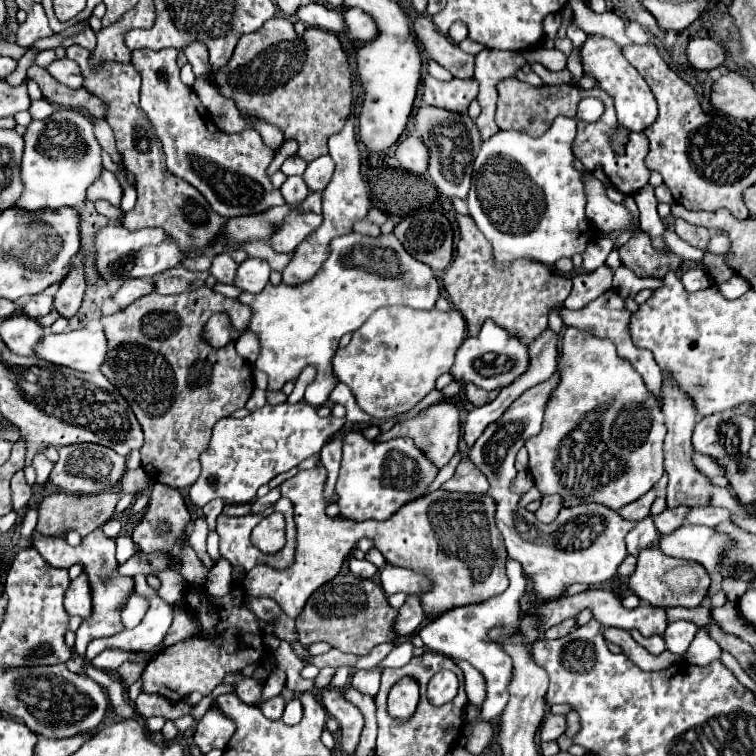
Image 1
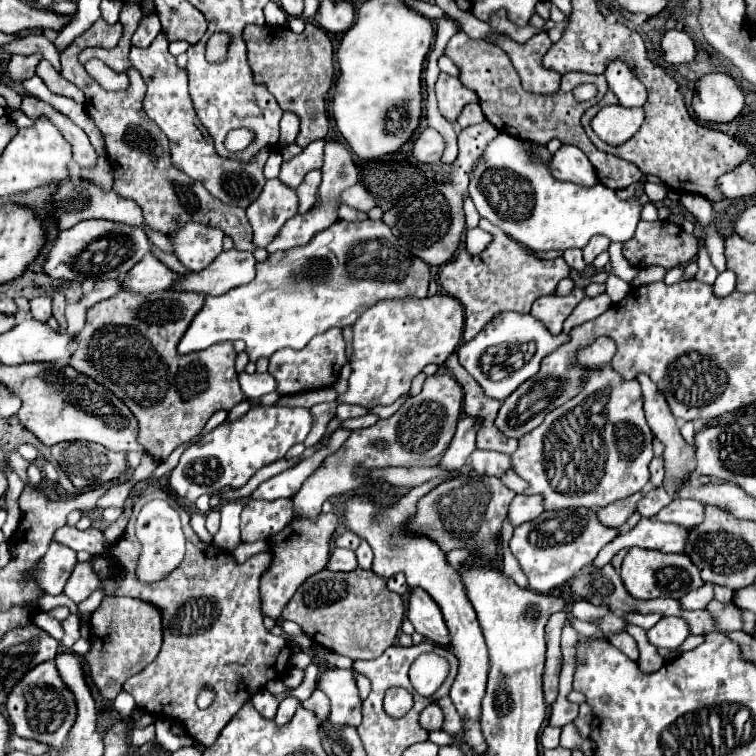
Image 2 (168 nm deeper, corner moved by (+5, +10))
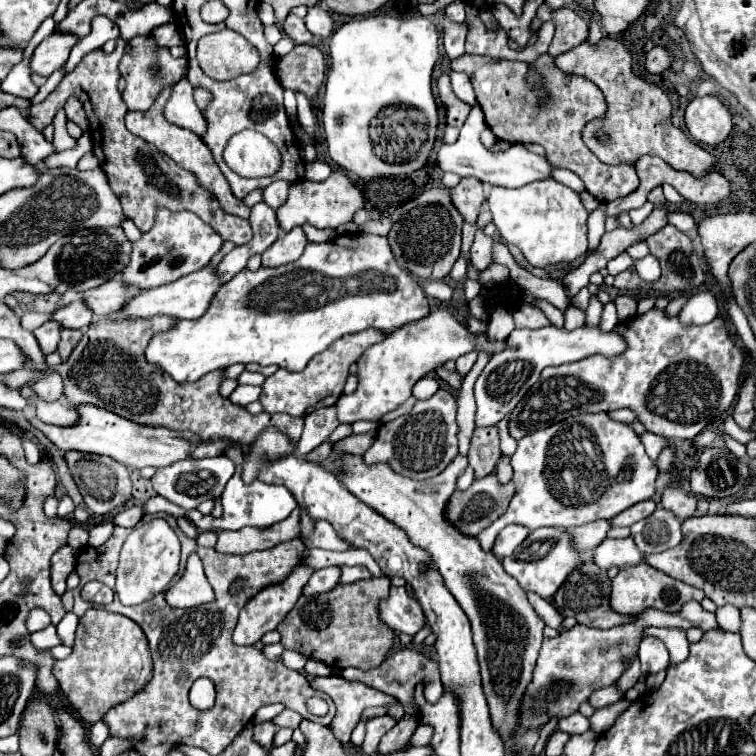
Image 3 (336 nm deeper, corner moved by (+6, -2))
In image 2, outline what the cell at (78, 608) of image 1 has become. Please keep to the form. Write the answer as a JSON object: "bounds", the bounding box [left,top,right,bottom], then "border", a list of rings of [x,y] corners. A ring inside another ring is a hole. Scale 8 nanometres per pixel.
{"bounds":[64,488,292,746],"border":[[[154,488],[136,500],[132,518],[124,534],[108,550],[114,572],[134,572],[136,558],[140,554],[135,521],[144,504],[154,498],[166,500],[180,512],[182,528],[186,534],[186,554],[180,568],[156,584],[142,586],[140,582],[136,582],[136,578],[130,578],[130,574],[120,582],[114,582],[112,578],[100,580],[92,564],[82,562],[72,570],[64,594],[78,604],[86,600],[94,590],[102,588],[106,596],[142,598],[144,602],[158,606],[162,614],[162,650],[150,666],[146,666],[140,674],[128,678],[122,690],[134,698],[136,708],[140,708],[142,712],[176,720],[198,744],[212,746],[222,728],[238,714],[242,704],[246,704],[258,690],[262,690],[266,682],[280,680],[288,670],[292,656],[290,644],[288,640],[278,638],[264,628],[258,600],[258,582],[272,562],[272,552],[264,550],[250,556],[244,564],[238,564],[232,552],[218,550],[214,544],[202,542],[190,528],[188,512],[180,508],[176,500],[170,498],[162,488]],[[248,682],[254,682],[254,690]],[[204,684],[210,684],[216,690],[216,700],[210,708],[200,710],[196,708],[196,694]]]}

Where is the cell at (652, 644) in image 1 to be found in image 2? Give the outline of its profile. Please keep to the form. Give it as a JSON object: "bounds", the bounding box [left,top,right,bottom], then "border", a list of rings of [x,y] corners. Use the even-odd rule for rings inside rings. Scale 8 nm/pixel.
{"bounds":[628,626,664,674],"border":[[[630,626],[630,628],[628,628],[628,634],[634,636],[636,642],[638,642],[638,648],[640,648],[638,666],[640,666],[640,670],[646,672],[646,674],[652,674],[652,672],[656,672],[658,668],[662,668],[664,658],[658,656],[658,654],[656,654],[656,648],[648,642],[646,630],[642,630],[642,628],[638,628],[638,626]]]}

